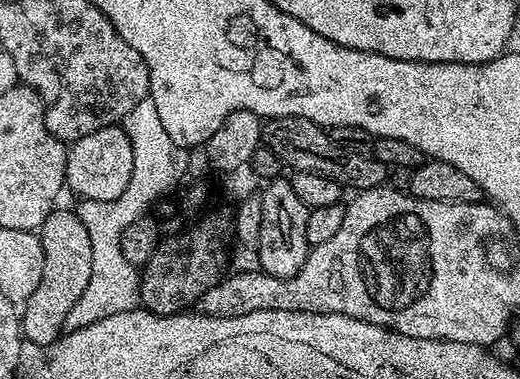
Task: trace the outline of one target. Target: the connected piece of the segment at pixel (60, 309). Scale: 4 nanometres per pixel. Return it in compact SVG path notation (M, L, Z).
M63 206L55 207L53 212L48 214L48 218L42 223L40 237L44 250L44 270L40 279L40 284L32 295L25 300L24 307L20 312L21 333L27 341L30 340L34 346L45 346L54 343L59 336L63 335L65 319L80 296L87 289L88 280L92 278L92 242L88 238L88 229L84 227L84 222L80 222L77 211L70 212Z

